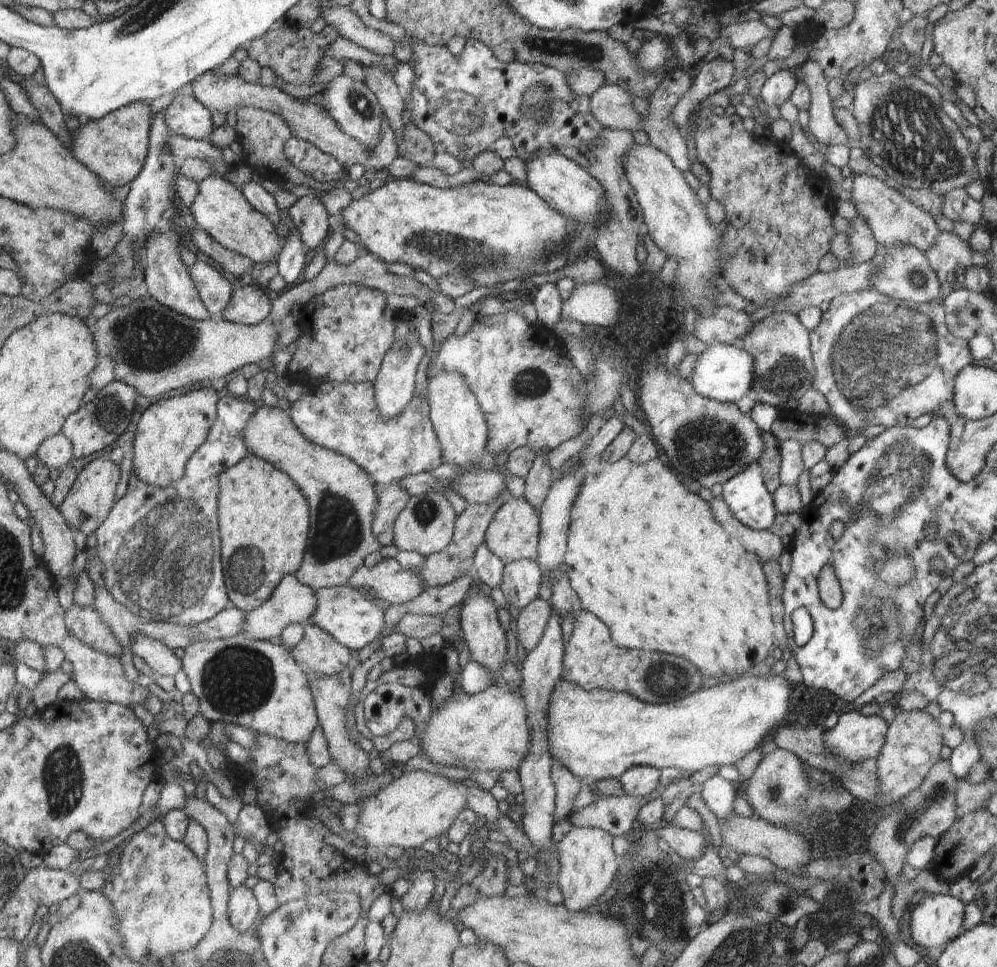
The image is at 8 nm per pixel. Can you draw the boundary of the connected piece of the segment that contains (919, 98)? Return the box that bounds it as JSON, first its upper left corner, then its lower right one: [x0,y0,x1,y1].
[852,71,979,195]

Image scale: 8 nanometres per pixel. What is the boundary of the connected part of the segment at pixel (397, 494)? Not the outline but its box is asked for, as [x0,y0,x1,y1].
[371,482,410,545]

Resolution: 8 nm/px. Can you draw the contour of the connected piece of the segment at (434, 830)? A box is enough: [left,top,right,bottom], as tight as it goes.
[353,771,468,853]

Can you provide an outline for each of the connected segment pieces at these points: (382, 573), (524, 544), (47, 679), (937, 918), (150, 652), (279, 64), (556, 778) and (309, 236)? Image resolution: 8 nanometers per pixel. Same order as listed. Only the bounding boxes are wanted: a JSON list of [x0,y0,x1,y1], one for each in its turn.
[[349,558,425,604],[485,494,540,565],[31,667,73,710],[911,894,965,948],[131,635,182,676],[245,23,339,85],[551,761,580,820],[288,195,332,250]]

